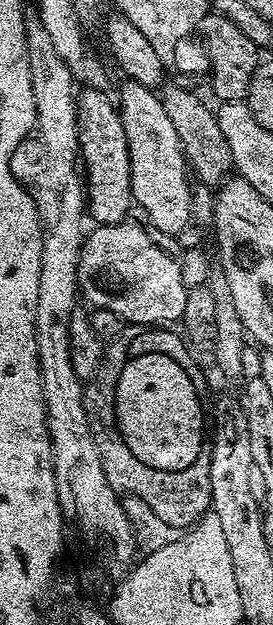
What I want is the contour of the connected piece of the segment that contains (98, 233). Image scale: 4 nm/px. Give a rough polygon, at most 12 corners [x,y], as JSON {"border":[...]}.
{"border":[[133,220],[89,229],[78,290],[141,328],[176,324],[179,261]]}

